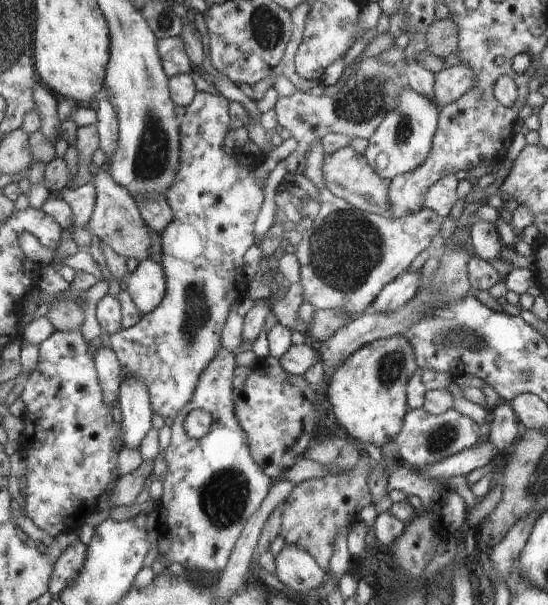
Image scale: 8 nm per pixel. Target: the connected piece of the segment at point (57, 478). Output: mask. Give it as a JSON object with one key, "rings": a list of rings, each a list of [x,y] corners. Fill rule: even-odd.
{"rings":[[[55,330],[55,333],[51,334],[51,337],[48,337],[38,346],[39,359],[37,367],[22,381],[23,389],[19,395],[26,405],[26,414],[21,417],[22,422],[25,424],[25,429],[20,435],[23,445],[22,454],[26,461],[26,470],[24,471],[26,485],[23,495],[26,505],[25,511],[27,511],[26,516],[29,517],[29,519],[39,527],[39,529],[43,529],[43,531],[45,531],[45,533],[49,533],[51,537],[55,537],[63,532],[79,530],[85,523],[85,519],[87,519],[87,517],[99,511],[97,507],[99,497],[105,493],[105,488],[109,483],[111,483],[111,481],[119,479],[119,452],[115,449],[115,441],[120,440],[123,447],[123,432],[122,427],[119,427],[119,423],[113,419],[111,408],[108,408],[108,405],[103,401],[102,389],[93,363],[93,358],[88,352],[89,343],[85,341],[85,338],[83,338],[81,331]]]}

